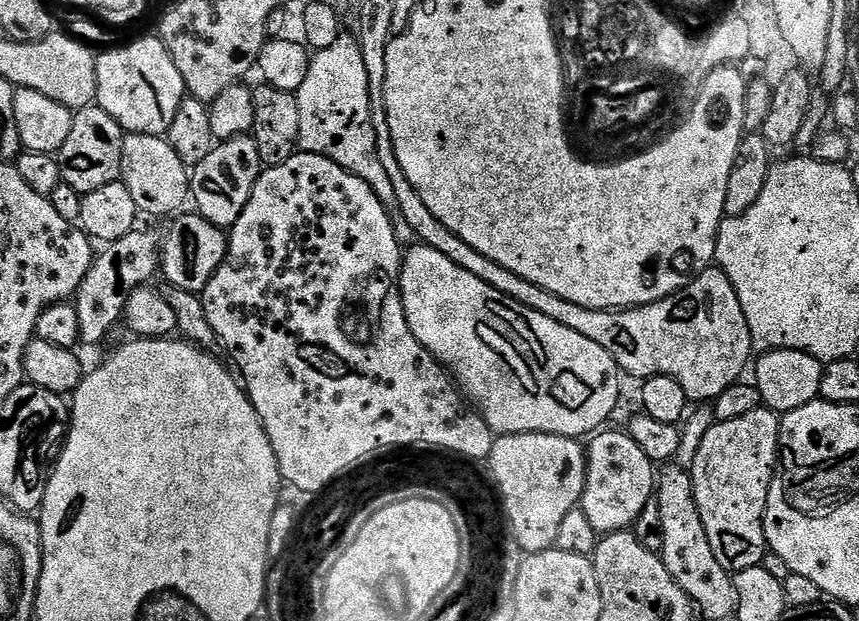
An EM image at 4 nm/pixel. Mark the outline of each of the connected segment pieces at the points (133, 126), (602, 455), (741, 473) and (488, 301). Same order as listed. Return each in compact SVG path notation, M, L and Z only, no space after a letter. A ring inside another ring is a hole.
M155 35L144 36L125 48L112 48L109 52L100 52L96 58L98 74L98 90L96 104L118 122L125 133L150 134L164 136L170 130L170 122L174 122L174 114L178 114L178 106L186 99L186 89L182 82L182 74L178 74L178 66L174 66L174 58L166 50L166 46Z
M597 431L587 441L588 473L578 505L586 518L590 518L598 534L631 529L642 510L646 510L646 506L653 503L654 489L658 483L653 462L646 458L646 454L642 454L642 446L638 446L638 442L634 442L634 438L627 431L608 431Z
M761 406L740 418L716 422L713 425L713 428L705 430L704 437L696 448L696 457L690 463L692 485L702 526L706 526L706 538L710 538L710 550L714 550L714 558L718 558L718 563L726 571L735 574L761 567L768 548L768 539L764 537L764 511L772 479L778 471L780 416L771 408Z
M413 243L400 262L400 297L406 310L406 322L410 322L410 334L414 334L429 354L444 365L493 433L513 436L541 432L588 438L603 429L607 420L613 419L621 371L611 354L602 350L598 342L582 338L578 330L570 330L570 326L562 326L562 322L546 318L546 314L530 310L514 298L494 290L494 286L470 274L470 270L462 270L458 262L450 262L446 254L426 243Z

